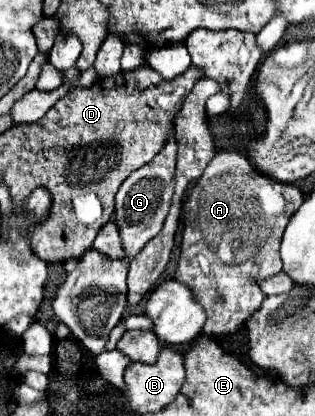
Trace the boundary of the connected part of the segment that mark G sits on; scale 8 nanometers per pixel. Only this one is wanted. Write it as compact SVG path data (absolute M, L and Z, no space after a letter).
M174 134L168 136L164 150L160 150L152 162L132 172L126 182L120 186L116 194L116 212L114 218L120 226L120 236L128 258L134 258L148 240L152 240L160 230L168 216L172 194L174 194L174 168L176 168L176 138Z

